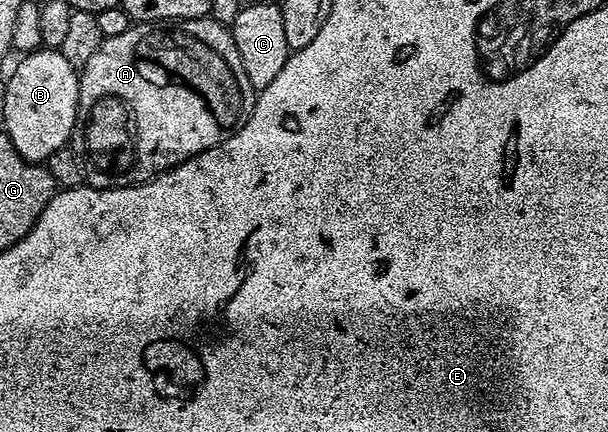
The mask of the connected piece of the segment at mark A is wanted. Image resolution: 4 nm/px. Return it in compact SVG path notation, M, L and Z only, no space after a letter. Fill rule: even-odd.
M200 18L199 20L187 20L186 22L174 22L168 28L161 24L133 24L127 32L120 36L111 36L104 39L99 48L99 53L81 71L81 103L79 104L79 116L73 129L72 148L83 156L83 168L85 169L85 182L99 190L110 190L116 186L139 186L142 182L150 182L159 174L170 170L172 166L178 166L180 162L186 162L199 152L207 148L215 148L223 140L227 140L247 120L253 111L255 91L251 80L247 80L247 72L243 72L243 60L239 60L239 48L235 48L230 27L214 22L212 18Z

